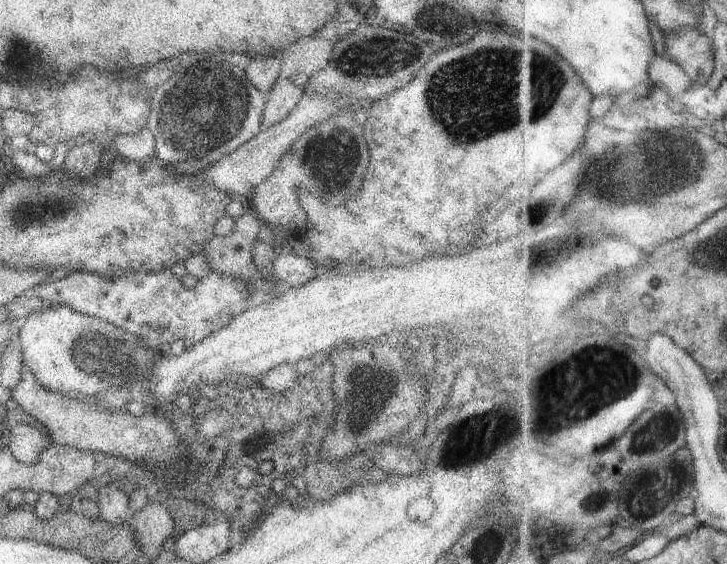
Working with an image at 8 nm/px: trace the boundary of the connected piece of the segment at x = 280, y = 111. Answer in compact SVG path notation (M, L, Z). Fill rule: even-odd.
M278 80L266 95L263 111L263 129L267 129L289 117L302 98L300 87L294 86L290 80Z

